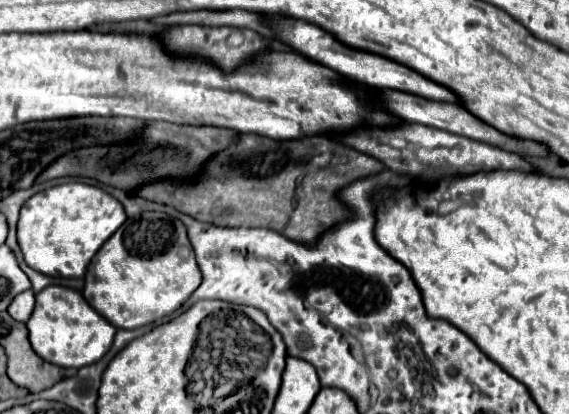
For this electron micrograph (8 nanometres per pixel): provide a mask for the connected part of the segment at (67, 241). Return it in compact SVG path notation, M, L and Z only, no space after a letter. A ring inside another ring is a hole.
M66 183L26 201L18 219L18 245L26 263L40 273L54 277L58 271L62 277L84 277L96 251L124 221L124 207L110 193L84 183Z

